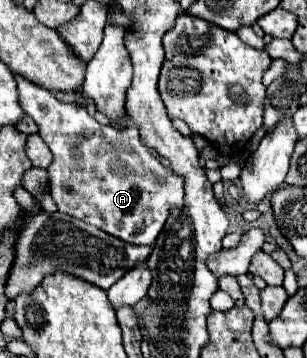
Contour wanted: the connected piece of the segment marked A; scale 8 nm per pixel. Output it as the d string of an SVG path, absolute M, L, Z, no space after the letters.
M16 76L20 104L26 114L38 124L42 140L48 144L54 160L48 166L50 178L50 194L62 214L74 216L92 224L120 240L130 244L154 244L164 222L168 220L174 208L184 208L184 180L172 168L162 166L160 160L152 154L148 146L140 140L140 130L136 126L130 128L114 128L110 124L96 122L94 116L86 112L80 104L66 104L54 98L52 92L44 88L34 88L34 84L26 84L22 76Z

